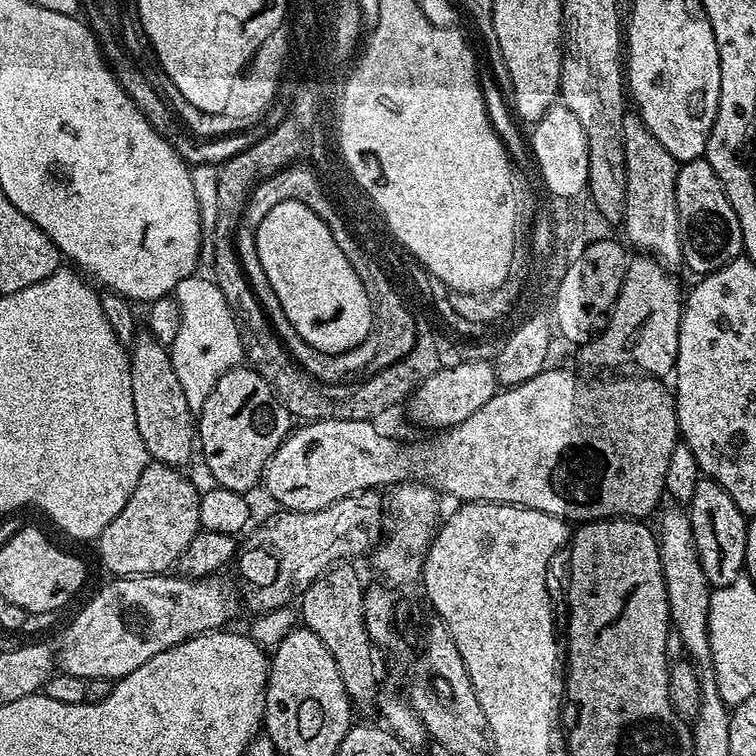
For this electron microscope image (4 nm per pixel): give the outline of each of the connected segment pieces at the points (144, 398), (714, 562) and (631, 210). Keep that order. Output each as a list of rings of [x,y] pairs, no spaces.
[[[140,335],[135,337],[128,358],[138,434],[142,434],[142,442],[146,442],[146,450],[155,463],[180,468],[191,458],[192,451],[197,451],[198,424],[186,402],[182,382],[178,382],[178,374],[174,374],[171,351],[152,336]]]
[[[701,478],[698,482],[698,490],[694,490],[694,498],[686,511],[692,523],[696,553],[709,585],[712,588],[730,586],[730,582],[734,582],[744,572],[748,529],[745,513],[738,510],[734,498],[730,498],[730,494],[726,494],[718,482],[707,478]]]
[[[632,110],[625,111],[622,118],[622,150],[626,150],[623,239],[629,245],[632,243],[637,253],[659,260],[669,270],[675,269],[675,264],[681,263],[678,212],[674,202],[678,161],[658,138],[654,138],[654,134],[650,134],[642,118]]]

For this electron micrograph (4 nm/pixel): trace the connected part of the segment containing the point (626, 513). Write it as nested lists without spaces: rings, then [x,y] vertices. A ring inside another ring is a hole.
[[[553,366],[545,367],[543,372],[539,372],[534,378],[530,378],[530,382],[522,382],[513,388],[504,388],[497,391],[494,398],[490,398],[490,402],[486,402],[486,406],[482,406],[482,410],[470,414],[470,418],[466,418],[466,422],[458,422],[455,426],[447,429],[443,433],[444,436],[441,440],[424,440],[421,444],[399,444],[396,440],[391,440],[388,436],[383,436],[382,433],[376,429],[377,425],[370,420],[312,420],[311,422],[301,423],[299,426],[293,427],[292,431],[288,433],[288,437],[282,442],[282,446],[278,446],[278,450],[274,450],[274,454],[268,459],[268,465],[264,467],[264,475],[262,477],[262,488],[265,488],[274,499],[280,503],[281,509],[289,512],[309,512],[310,510],[322,510],[326,506],[330,506],[334,502],[338,502],[347,496],[357,496],[359,492],[366,492],[369,490],[379,489],[379,484],[388,484],[387,486],[395,486],[405,482],[419,482],[426,484],[430,488],[435,488],[437,493],[443,494],[445,497],[453,496],[456,502],[487,502],[490,504],[517,504],[519,508],[533,508],[534,510],[542,510],[546,514],[554,514],[558,518],[569,522],[587,522],[590,520],[611,520],[613,518],[648,518],[652,511],[657,511],[656,502],[665,495],[664,483],[666,482],[666,465],[670,462],[670,453],[674,450],[674,446],[678,443],[678,429],[676,426],[676,402],[671,391],[668,392],[663,388],[659,379],[653,378],[647,374],[616,374],[613,380],[583,380],[580,376],[575,376],[568,368],[552,368]]]

